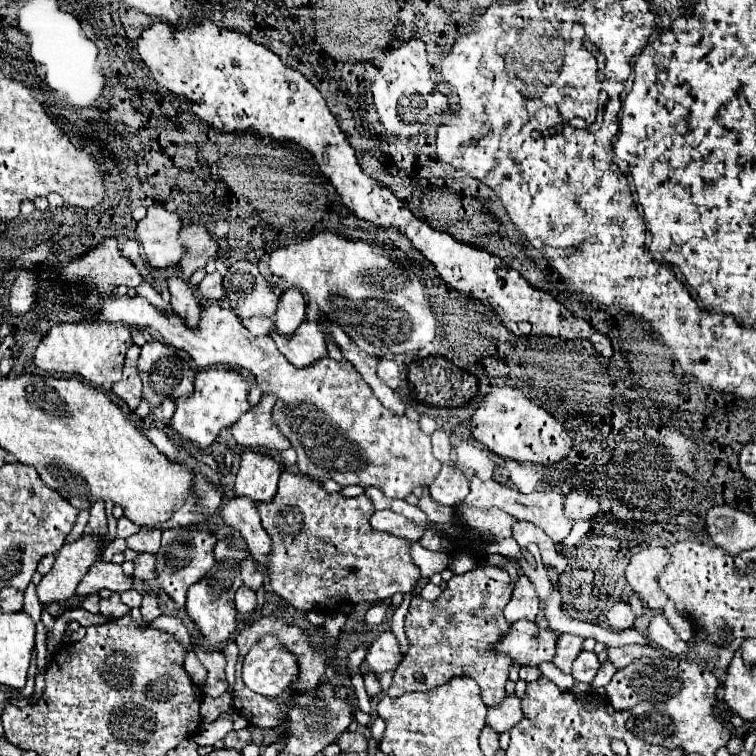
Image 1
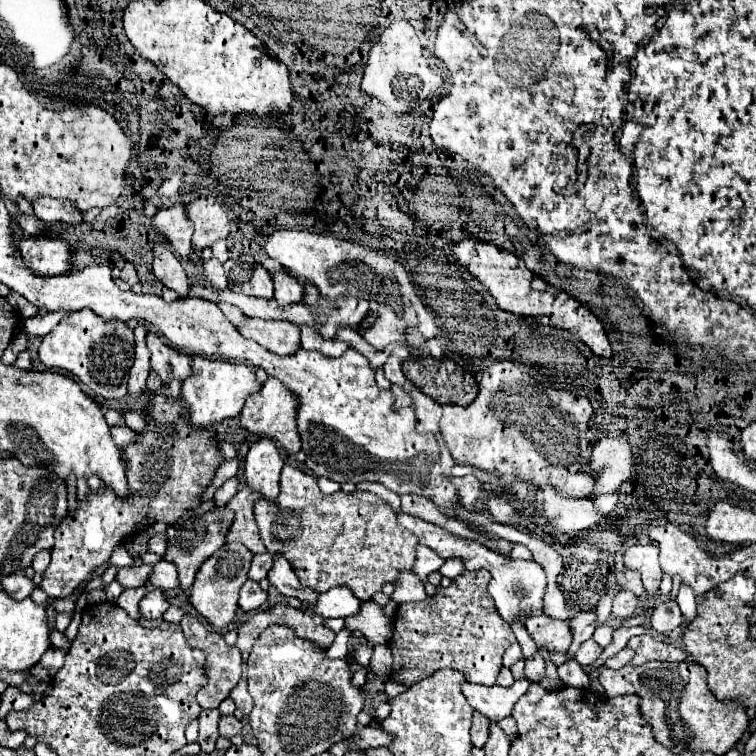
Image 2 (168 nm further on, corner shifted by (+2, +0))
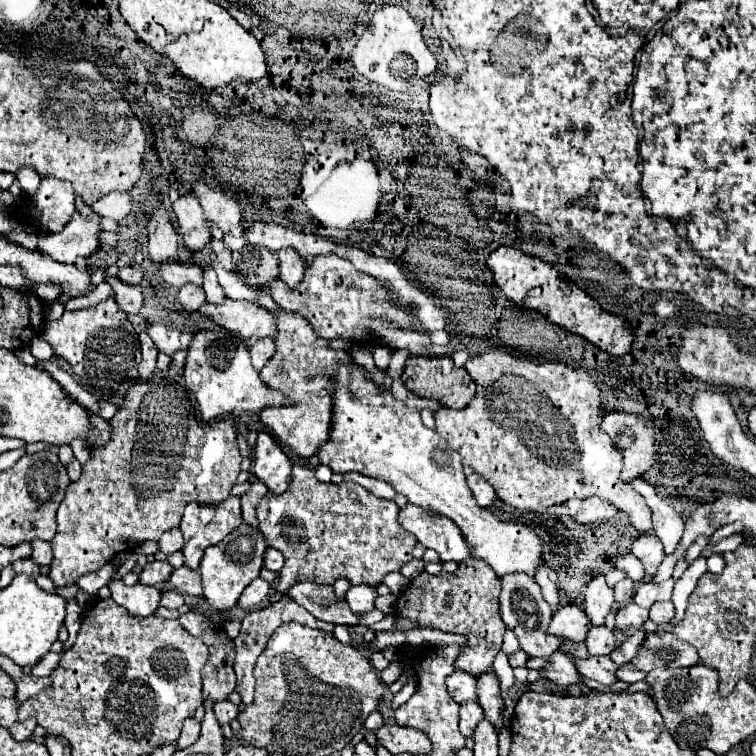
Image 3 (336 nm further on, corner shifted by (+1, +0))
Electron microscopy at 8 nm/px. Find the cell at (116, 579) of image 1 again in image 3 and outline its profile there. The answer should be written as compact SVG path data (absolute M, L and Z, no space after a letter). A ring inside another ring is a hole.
M152 561L152 563L146 563L144 571L140 573L140 583L142 585L160 585L164 583L170 573L174 571L174 567L168 563L168 561Z

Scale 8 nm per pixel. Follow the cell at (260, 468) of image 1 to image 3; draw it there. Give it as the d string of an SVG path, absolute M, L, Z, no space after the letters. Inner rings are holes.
M264 431L258 435L254 447L254 475L276 495L286 491L292 477L290 459L278 447L274 437Z

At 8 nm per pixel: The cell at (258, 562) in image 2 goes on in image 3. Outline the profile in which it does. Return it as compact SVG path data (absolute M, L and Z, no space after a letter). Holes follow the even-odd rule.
M268 549L268 551L266 551L266 559L264 559L264 567L278 573L278 571L282 569L282 565L284 565L282 553L276 551L276 549Z

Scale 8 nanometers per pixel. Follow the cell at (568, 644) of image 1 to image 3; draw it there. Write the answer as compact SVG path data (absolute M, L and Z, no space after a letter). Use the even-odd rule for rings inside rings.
M600 573L586 587L584 611L592 619L592 625L602 625L604 617L612 611L612 605L614 605L614 591L606 583L606 577Z

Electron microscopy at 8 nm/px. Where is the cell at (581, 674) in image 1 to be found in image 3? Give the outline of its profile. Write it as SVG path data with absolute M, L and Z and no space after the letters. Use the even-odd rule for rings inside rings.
M606 625L590 627L586 637L586 649L590 655L610 655L618 647L618 639L614 637L614 631L610 631Z

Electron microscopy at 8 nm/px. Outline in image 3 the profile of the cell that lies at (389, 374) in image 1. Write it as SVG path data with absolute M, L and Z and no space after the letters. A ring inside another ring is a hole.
M400 349L400 351L394 351L394 353L392 353L392 357L390 357L390 365L388 365L388 373L390 373L390 377L396 379L396 377L402 375L402 371L404 371L404 363L406 363L408 355L410 355L408 349Z

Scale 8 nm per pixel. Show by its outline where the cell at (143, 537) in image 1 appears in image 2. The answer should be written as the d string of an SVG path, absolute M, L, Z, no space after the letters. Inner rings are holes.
M157 533L157 535L151 537L149 543L147 543L147 551L157 553L157 555L163 555L165 549L167 549L167 537L165 537L163 533Z

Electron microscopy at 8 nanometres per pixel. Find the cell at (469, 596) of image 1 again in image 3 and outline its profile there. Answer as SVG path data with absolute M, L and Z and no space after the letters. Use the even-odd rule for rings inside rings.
M482 559L462 561L454 573L442 571L440 575L420 573L410 581L406 591L398 597L396 615L420 623L420 627L434 627L440 631L460 633L468 639L462 655L456 661L456 671L480 675L492 667L496 653L502 647L506 625L500 617L500 579Z

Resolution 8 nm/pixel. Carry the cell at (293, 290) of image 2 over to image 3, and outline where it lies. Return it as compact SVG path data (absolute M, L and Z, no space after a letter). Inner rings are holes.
M282 249L278 251L280 255L280 279L290 285L296 287L304 275L304 261L294 253L294 249Z

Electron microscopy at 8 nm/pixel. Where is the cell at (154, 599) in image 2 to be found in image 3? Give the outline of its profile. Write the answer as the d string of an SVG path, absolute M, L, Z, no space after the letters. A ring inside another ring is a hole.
M166 591L162 593L162 601L160 601L162 607L168 607L168 609L180 609L184 605L184 597L176 591Z

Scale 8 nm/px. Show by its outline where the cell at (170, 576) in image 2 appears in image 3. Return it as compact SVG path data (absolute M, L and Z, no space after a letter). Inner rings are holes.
M180 567L172 573L172 577L164 583L166 589L174 589L182 595L192 595L200 597L202 595L202 585L200 585L200 571L198 569L186 569Z

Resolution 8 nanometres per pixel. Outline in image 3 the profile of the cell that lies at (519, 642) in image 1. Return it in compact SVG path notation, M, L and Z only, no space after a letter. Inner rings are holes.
M566 605L554 613L548 633L556 635L558 639L584 641L588 629L590 629L590 617L586 617L586 611L578 605Z

